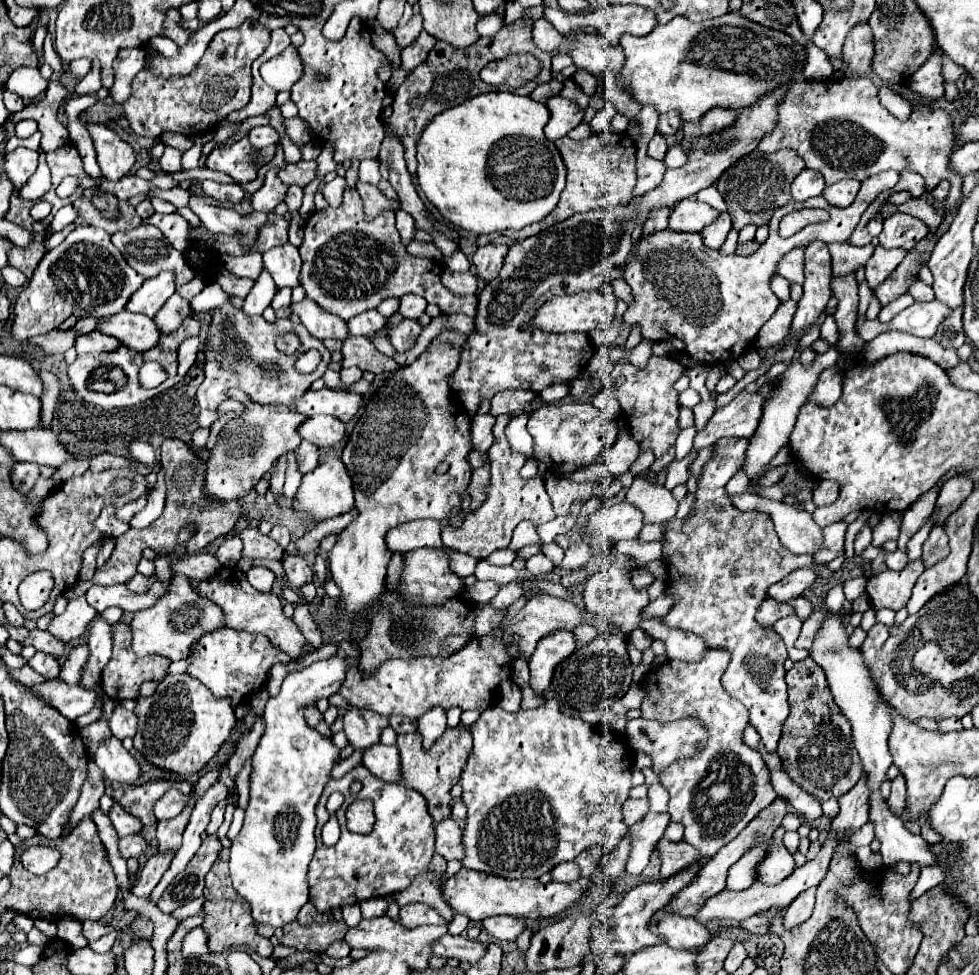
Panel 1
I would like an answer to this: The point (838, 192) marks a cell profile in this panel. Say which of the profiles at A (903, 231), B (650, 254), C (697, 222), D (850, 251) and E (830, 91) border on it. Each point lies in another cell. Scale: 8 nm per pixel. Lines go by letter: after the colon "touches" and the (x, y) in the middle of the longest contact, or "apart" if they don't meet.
A: apart
B: touches (841, 207)
C: apart
D: apart
E: touches (844, 179)

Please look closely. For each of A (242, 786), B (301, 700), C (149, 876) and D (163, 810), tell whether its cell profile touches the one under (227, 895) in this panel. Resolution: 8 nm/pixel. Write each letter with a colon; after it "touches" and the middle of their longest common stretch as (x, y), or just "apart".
A: apart
B: touches (235, 888)
C: apart
D: apart

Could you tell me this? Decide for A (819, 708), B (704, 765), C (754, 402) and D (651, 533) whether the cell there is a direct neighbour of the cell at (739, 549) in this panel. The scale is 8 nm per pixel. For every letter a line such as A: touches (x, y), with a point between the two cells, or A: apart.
A: touches (789, 710)
B: touches (722, 683)
C: touches (733, 436)
D: touches (665, 531)

